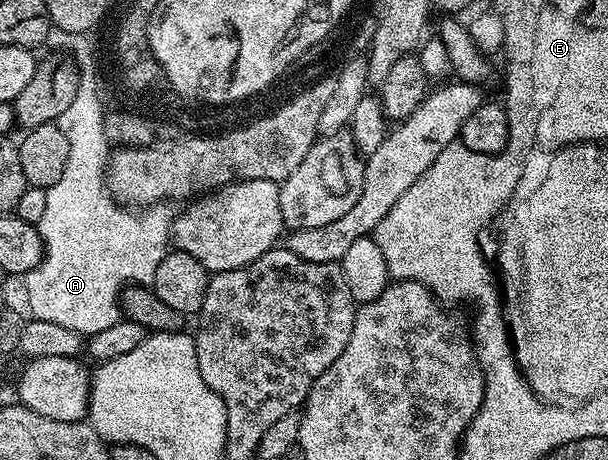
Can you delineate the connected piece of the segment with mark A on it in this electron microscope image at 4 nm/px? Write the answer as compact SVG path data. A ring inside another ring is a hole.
M82 70L77 80L75 99L55 121L57 127L63 129L70 151L63 177L47 188L47 206L43 209L43 217L35 225L45 243L45 254L39 265L35 265L35 269L23 277L25 299L29 302L29 315L32 318L63 325L84 337L100 333L123 318L120 298L126 287L152 284L159 261L163 261L170 250L171 220L175 215L174 208L169 208L172 206L168 202L130 209L110 195L104 180L107 170L104 117L105 111L97 96L97 79L91 72Z

